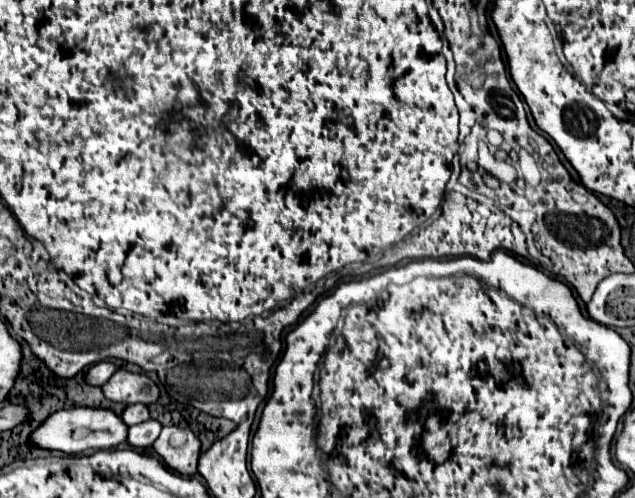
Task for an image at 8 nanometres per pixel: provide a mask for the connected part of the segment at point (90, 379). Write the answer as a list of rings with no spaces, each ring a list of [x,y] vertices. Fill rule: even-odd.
[[[99,362],[99,364],[93,364],[85,376],[85,382],[89,386],[103,386],[111,374],[115,372],[115,366],[111,362]]]

